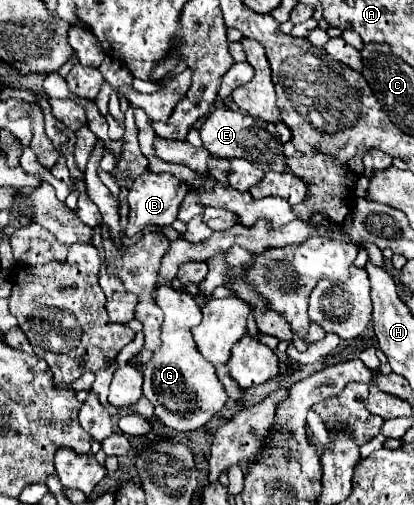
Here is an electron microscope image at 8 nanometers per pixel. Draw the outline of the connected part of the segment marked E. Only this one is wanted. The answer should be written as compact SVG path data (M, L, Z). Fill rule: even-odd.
M214 108L214 112L206 118L206 122L200 128L200 136L204 142L204 148L212 152L214 156L222 158L244 158L244 160L254 160L264 172L276 170L284 172L286 170L286 156L282 142L278 138L276 126L274 124L254 124L258 120L252 120L252 116L244 116L240 112L232 112L226 108Z

